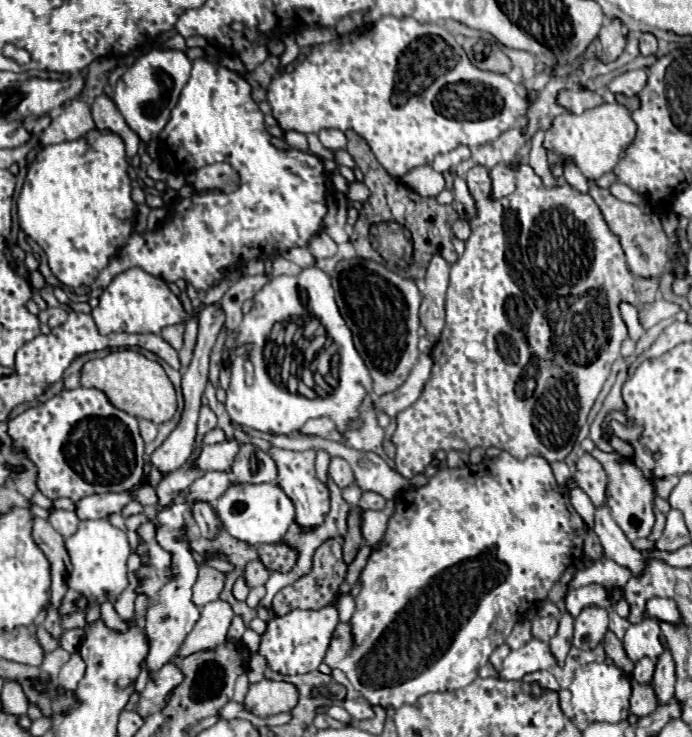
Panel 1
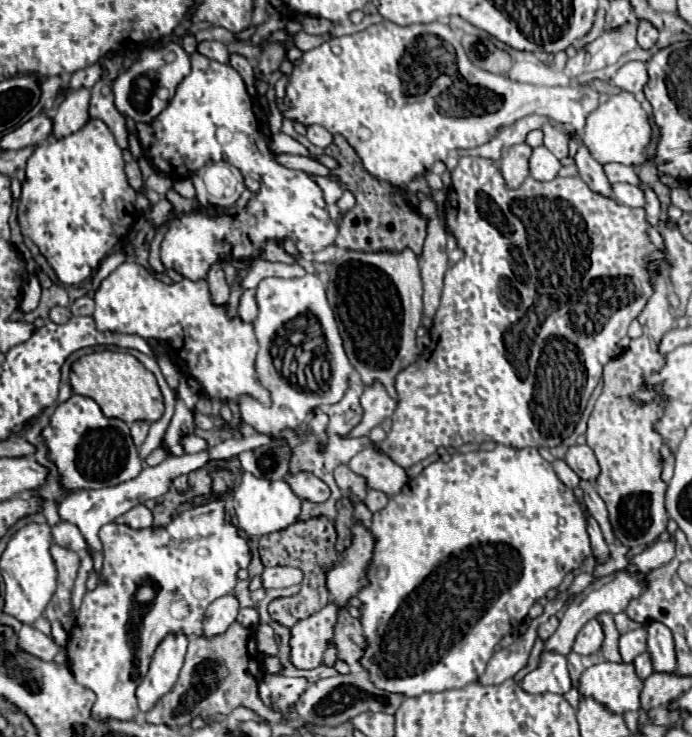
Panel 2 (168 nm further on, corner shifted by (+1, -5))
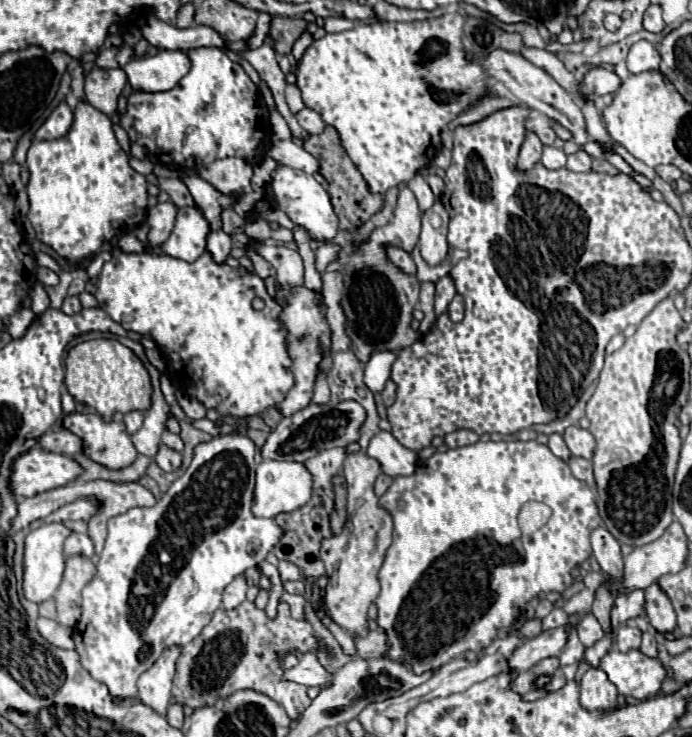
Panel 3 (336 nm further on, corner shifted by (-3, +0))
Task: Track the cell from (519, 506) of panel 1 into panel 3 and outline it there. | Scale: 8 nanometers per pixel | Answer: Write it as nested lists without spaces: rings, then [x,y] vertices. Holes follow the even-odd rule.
[[[477,441],[475,445],[449,449],[445,453],[437,451],[433,457],[423,461],[413,475],[397,477],[393,481],[393,485],[387,489],[387,493],[379,499],[379,505],[383,509],[387,509],[387,513],[391,513],[395,529],[393,529],[393,545],[387,549],[383,567],[379,571],[381,593],[375,599],[375,605],[379,609],[377,625],[387,635],[389,649],[385,651],[385,657],[391,659],[391,661],[399,661],[399,663],[407,665],[407,669],[411,669],[411,673],[419,673],[419,675],[423,675],[425,671],[437,671],[443,665],[447,665],[447,661],[453,661],[455,657],[463,657],[467,651],[479,653],[479,651],[487,649],[487,645],[491,645],[491,641],[497,637],[499,629],[511,627],[515,623],[515,609],[517,609],[517,617],[519,617],[521,611],[525,609],[525,605],[531,599],[535,599],[541,591],[543,593],[547,593],[547,591],[563,593],[573,583],[571,569],[581,565],[581,561],[585,561],[591,555],[589,535],[595,527],[601,525],[599,509],[595,505],[595,491],[589,489],[579,479],[575,479],[569,465],[565,461],[557,459],[549,451],[547,445],[541,445],[537,441],[497,441],[497,443],[495,441]],[[527,501],[539,501],[539,503],[549,505],[553,509],[553,515],[549,517],[549,521],[539,531],[535,531],[531,535],[521,535],[519,525],[517,525],[517,515]]]

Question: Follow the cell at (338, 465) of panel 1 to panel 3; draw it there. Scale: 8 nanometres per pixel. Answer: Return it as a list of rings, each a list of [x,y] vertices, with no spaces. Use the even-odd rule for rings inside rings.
[[[349,453],[343,463],[343,475],[347,479],[347,525],[339,535],[321,543],[321,559],[327,569],[327,595],[325,603],[331,619],[355,635],[367,635],[367,609],[379,595],[377,573],[391,545],[391,515],[379,507],[379,499],[373,493],[373,483],[381,467],[365,453]]]

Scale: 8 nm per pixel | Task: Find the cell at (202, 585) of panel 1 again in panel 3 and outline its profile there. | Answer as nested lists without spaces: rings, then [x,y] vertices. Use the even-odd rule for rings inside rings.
[[[219,435],[207,443],[201,443],[195,447],[195,457],[193,457],[193,463],[189,465],[189,469],[169,487],[169,491],[153,505],[153,507],[145,507],[145,509],[129,509],[127,513],[123,515],[117,515],[117,517],[111,517],[109,521],[109,535],[107,535],[107,541],[105,541],[105,549],[103,553],[99,555],[99,563],[97,563],[97,573],[95,577],[85,585],[83,589],[83,603],[81,603],[81,619],[79,623],[73,627],[73,641],[75,641],[75,649],[81,657],[81,665],[91,673],[93,679],[101,681],[107,685],[111,697],[115,701],[125,701],[125,699],[137,699],[137,679],[141,673],[145,673],[153,663],[155,659],[159,659],[159,655],[163,653],[165,647],[171,647],[173,643],[175,645],[187,645],[189,641],[193,641],[201,629],[205,625],[209,625],[215,609],[221,607],[221,593],[223,589],[239,575],[243,575],[247,569],[251,567],[257,567],[265,557],[267,553],[275,547],[275,543],[279,541],[281,537],[281,529],[279,525],[275,525],[273,519],[259,519],[259,517],[253,517],[251,513],[251,501],[253,501],[253,487],[255,487],[255,445],[251,439],[243,437],[243,435]]]

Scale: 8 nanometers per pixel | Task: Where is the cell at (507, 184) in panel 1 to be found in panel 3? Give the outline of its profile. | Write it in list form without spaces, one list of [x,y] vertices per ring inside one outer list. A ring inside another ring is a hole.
[[[527,133],[525,135],[525,141],[521,145],[521,151],[519,151],[519,159],[517,159],[517,169],[521,171],[529,171],[535,167],[535,163],[539,163],[541,159],[541,141],[537,139],[535,133]]]

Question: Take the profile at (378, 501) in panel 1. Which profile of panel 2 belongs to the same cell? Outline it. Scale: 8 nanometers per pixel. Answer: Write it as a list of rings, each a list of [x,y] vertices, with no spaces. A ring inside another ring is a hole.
[[[369,490],[369,492],[367,492],[365,506],[367,506],[371,512],[381,510],[385,504],[387,504],[387,494],[383,494],[383,492],[379,492],[379,490]]]

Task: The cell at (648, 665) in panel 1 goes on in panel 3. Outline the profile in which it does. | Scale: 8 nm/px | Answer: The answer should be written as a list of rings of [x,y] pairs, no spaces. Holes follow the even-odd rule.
[[[643,633],[643,643],[641,643],[639,651],[647,657],[657,657],[657,643],[655,643],[653,633]]]

